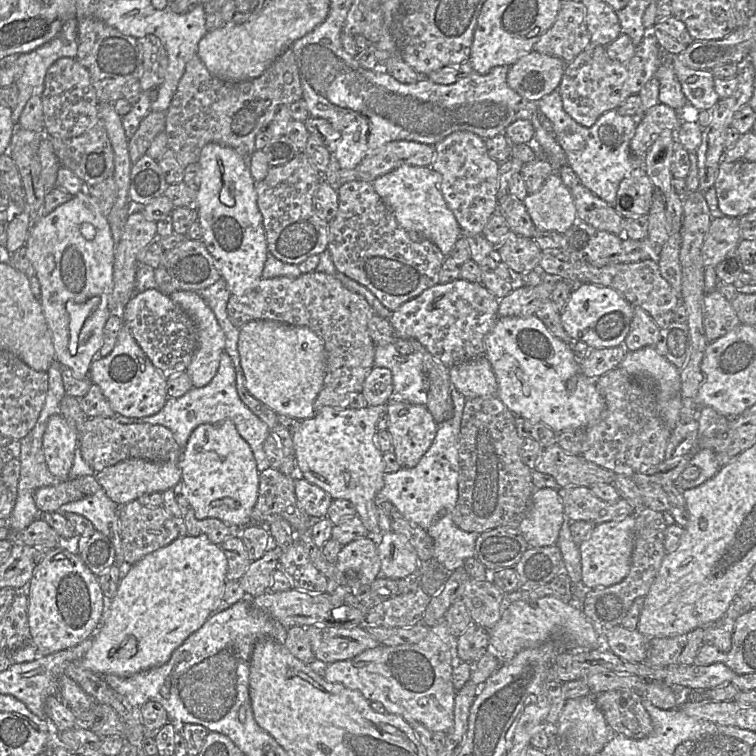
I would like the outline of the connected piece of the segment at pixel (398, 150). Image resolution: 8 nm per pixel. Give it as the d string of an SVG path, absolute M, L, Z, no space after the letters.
M405 140L392 141L369 152L355 171L357 179L373 183L403 165L431 166L434 157L434 146Z

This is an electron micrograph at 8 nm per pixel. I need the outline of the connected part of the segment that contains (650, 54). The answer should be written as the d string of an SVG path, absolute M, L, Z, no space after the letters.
M647 32L636 47L634 56L626 62L612 60L604 46L590 44L565 67L558 87L564 111L581 126L593 126L602 114L616 110L629 96L638 94L654 78L664 56L652 32Z

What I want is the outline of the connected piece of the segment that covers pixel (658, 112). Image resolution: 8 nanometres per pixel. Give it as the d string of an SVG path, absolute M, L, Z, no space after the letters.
M659 103L652 107L638 121L635 135L630 142L631 152L637 157L644 156L661 132L666 129L677 131L682 121L680 113L666 104Z

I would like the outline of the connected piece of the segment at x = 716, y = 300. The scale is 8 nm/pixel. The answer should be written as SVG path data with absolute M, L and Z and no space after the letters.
M718 289L705 294L704 327L709 343L726 335L740 324L731 302Z

